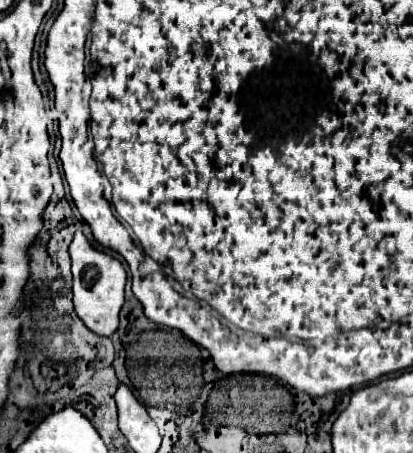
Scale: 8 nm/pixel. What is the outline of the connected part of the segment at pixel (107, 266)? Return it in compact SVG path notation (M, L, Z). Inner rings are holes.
M82 231L74 233L70 243L70 259L72 259L72 295L74 295L74 309L76 315L98 335L112 335L118 329L118 313L124 305L124 285L126 285L126 271L122 263L90 245Z

